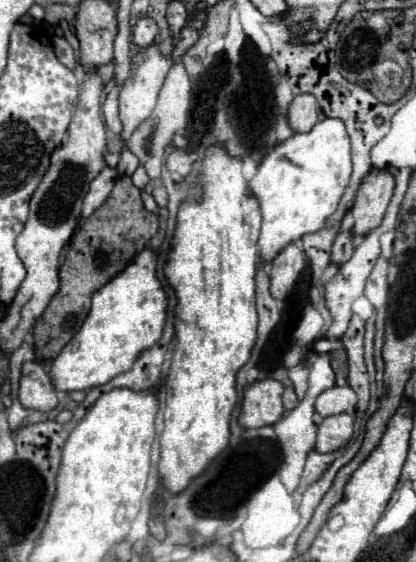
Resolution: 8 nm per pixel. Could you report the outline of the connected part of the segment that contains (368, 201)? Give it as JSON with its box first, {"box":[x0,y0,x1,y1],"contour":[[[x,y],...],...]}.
{"box":[351,169,395,235],"contour":[[[371,169],[369,175],[361,181],[353,205],[351,215],[355,219],[353,235],[365,235],[375,229],[387,211],[395,187],[395,179],[387,169]]]}

